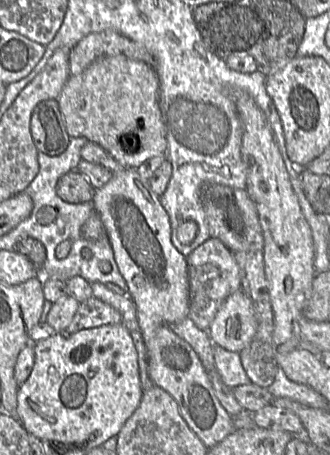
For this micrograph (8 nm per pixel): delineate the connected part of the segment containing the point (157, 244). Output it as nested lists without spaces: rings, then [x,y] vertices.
[[[122,168],[112,173],[111,179],[94,191],[93,204],[106,229],[113,248],[114,259],[127,284],[127,294],[133,300],[140,332],[144,343],[149,341],[158,327],[174,325],[189,316],[189,278],[187,257],[182,255],[171,241],[170,218],[161,205],[160,197],[134,168]]]

